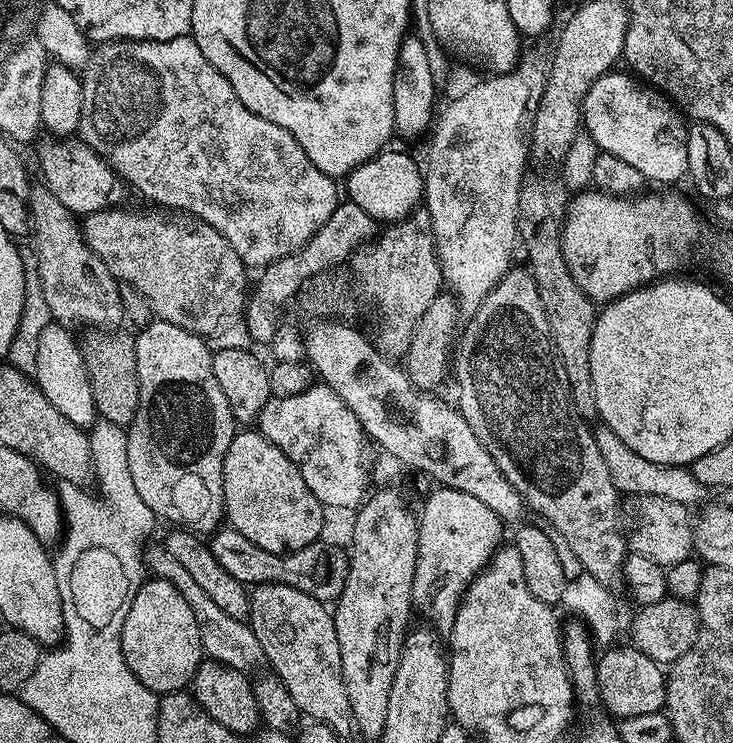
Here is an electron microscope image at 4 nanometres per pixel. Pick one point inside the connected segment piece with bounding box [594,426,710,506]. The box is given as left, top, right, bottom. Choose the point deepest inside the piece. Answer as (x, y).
(632, 476)

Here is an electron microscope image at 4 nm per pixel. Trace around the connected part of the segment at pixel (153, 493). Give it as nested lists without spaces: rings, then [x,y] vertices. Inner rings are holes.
[[[153,319],[151,324],[139,329],[140,337],[134,340],[136,346],[136,373],[140,383],[140,401],[138,402],[138,414],[131,424],[127,425],[128,445],[126,446],[126,459],[130,461],[130,478],[134,478],[134,486],[146,506],[161,521],[169,520],[172,526],[197,534],[212,534],[221,527],[224,515],[224,491],[222,490],[222,474],[224,473],[224,455],[230,450],[230,442],[236,436],[238,425],[236,419],[230,414],[230,406],[226,402],[226,394],[222,394],[222,386],[218,386],[218,378],[214,378],[214,366],[212,365],[213,351],[208,346],[207,339],[196,336],[190,330],[182,330],[182,326],[174,326],[165,320]]]

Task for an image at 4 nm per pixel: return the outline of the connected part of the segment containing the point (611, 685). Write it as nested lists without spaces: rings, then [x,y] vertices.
[[[608,646],[596,661],[596,690],[598,700],[613,718],[626,719],[640,714],[654,714],[664,708],[666,672],[642,650],[634,646]]]

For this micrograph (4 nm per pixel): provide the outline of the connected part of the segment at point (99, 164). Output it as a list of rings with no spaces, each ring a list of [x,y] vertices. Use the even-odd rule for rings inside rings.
[[[79,138],[47,139],[41,139],[35,145],[36,156],[40,159],[40,172],[45,180],[43,183],[48,191],[54,194],[54,198],[62,202],[62,206],[75,212],[77,217],[83,218],[91,212],[100,212],[103,208],[121,203],[120,199],[126,190],[124,180],[93,148]]]

